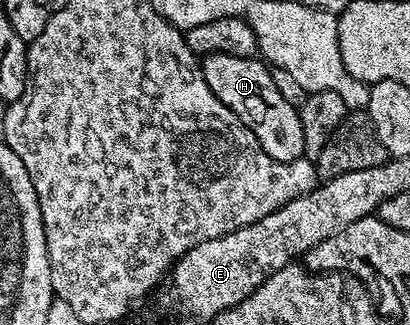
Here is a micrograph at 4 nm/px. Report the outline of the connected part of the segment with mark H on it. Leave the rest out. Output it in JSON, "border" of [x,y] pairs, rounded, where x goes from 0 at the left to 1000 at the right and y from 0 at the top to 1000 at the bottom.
{"border":[[[505,163],[488,178],[485,222],[505,268],[568,345],[571,360],[617,412],[627,449],[671,495],[732,495],[744,483],[744,431],[732,345],[680,292],[659,203],[617,175],[566,175]]]}

